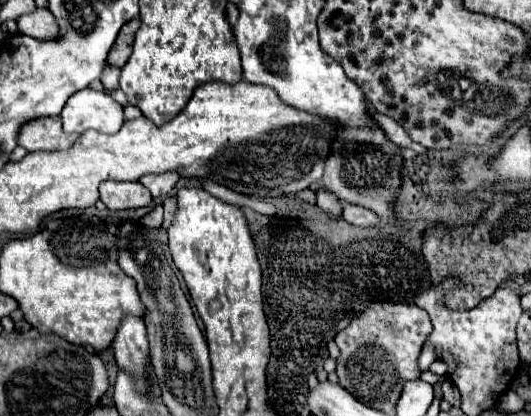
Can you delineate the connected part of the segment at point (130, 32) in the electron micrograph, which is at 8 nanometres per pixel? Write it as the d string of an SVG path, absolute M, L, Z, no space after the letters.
M139 17L131 19L129 23L125 23L125 27L121 27L119 31L119 37L107 57L107 63L113 65L113 67L123 67L123 63L129 59L131 55L131 47L133 47L133 39L135 39L135 33L139 29Z

